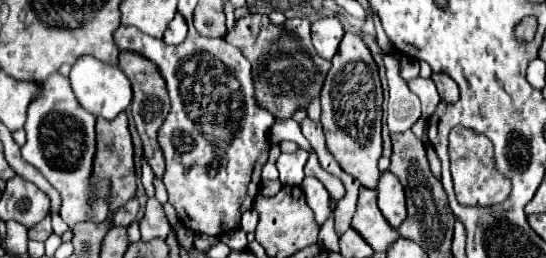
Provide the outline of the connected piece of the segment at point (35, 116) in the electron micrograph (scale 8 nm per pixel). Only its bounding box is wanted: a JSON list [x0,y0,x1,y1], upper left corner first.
[21,73,109,228]

